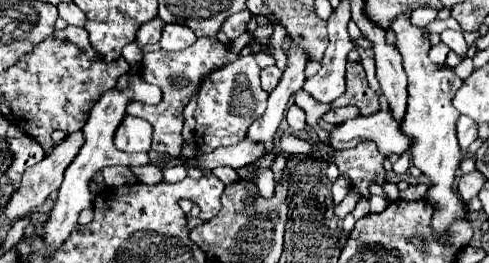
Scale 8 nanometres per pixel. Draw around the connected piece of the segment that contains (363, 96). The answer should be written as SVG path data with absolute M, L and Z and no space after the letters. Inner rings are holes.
M347 63L347 91L331 103L331 107L359 107L361 115L373 115L379 111L379 97L369 89L365 79L365 69L361 63Z

